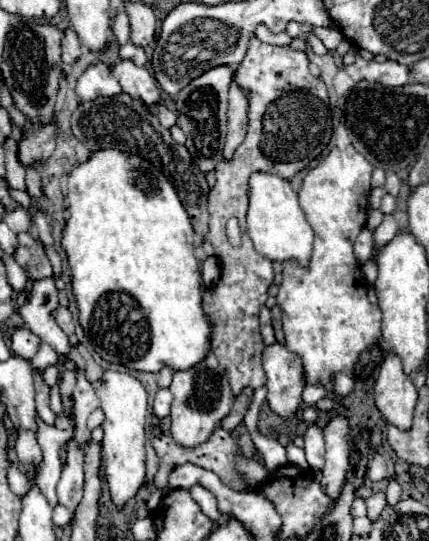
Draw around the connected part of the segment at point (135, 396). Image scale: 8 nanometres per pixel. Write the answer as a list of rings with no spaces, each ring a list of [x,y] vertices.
[[[104,371],[102,379],[94,383],[94,391],[100,399],[100,409],[104,411],[102,421],[102,455],[104,455],[105,476],[110,485],[112,501],[122,507],[130,497],[136,495],[140,485],[146,477],[144,467],[144,425],[146,425],[146,407],[148,407],[148,393],[140,379],[130,373],[118,371]]]

